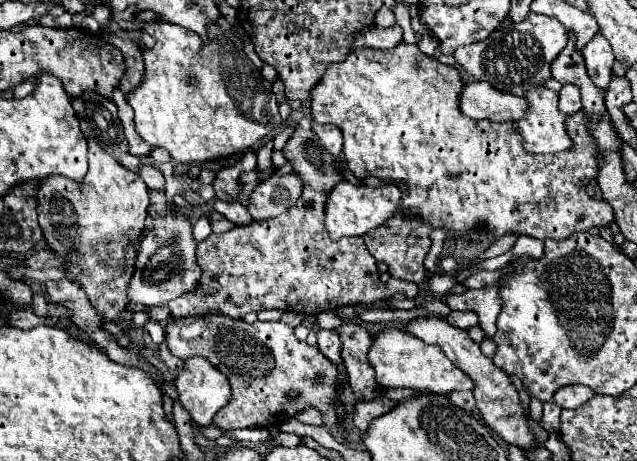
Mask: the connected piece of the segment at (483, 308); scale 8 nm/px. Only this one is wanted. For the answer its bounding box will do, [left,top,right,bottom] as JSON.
[446,286,501,338]

